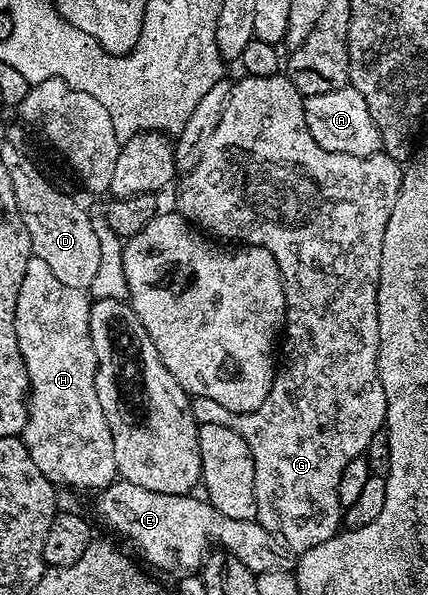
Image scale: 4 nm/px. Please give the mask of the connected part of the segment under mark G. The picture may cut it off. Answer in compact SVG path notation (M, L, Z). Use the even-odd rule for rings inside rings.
M284 75L245 76L229 89L229 97L225 99L225 107L217 117L217 125L213 133L200 145L199 155L192 161L193 169L185 176L181 189L177 192L176 211L190 225L198 224L217 236L230 236L237 242L252 242L273 255L285 286L285 318L283 321L283 340L285 336L285 365L276 369L273 387L267 398L253 412L237 414L232 417L231 427L238 436L245 439L249 448L249 456L253 459L253 502L255 520L266 533L278 536L294 554L300 554L327 542L339 531L339 508L337 487L341 481L341 471L357 456L362 455L369 445L374 443L373 436L382 431L385 422L385 397L375 387L375 364L365 357L365 344L361 341L361 332L357 329L357 319L361 316L361 267L365 264L365 255L369 252L369 239L376 237L385 227L385 219L389 216L389 206L399 183L399 164L384 154L375 156L344 156L338 152L328 152L317 145L309 133L303 130L301 101L303 97L291 81Z

